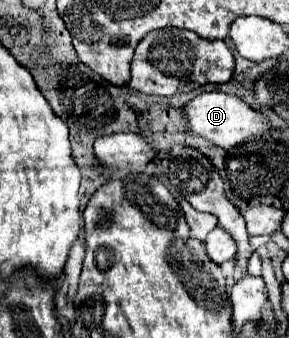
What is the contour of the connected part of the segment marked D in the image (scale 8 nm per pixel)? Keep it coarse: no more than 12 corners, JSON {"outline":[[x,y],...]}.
{"outline":[[238,96],[186,104],[190,134],[224,150],[266,136],[270,120]]}

